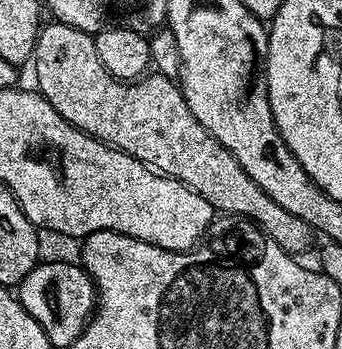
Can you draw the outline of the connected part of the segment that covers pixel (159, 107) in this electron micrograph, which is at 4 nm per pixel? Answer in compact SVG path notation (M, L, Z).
M58 23L44 24L35 40L35 51L33 54L33 66L35 65L35 81L38 92L50 105L52 105L62 117L73 127L77 127L90 137L95 137L103 141L106 145L111 145L114 149L125 151L133 155L138 161L143 161L146 165L152 166L161 173L166 173L168 177L176 177L182 185L188 185L201 199L205 199L211 205L212 210L223 215L234 215L248 221L254 221L260 231L269 239L273 239L280 247L292 255L303 255L311 245L313 230L305 219L297 219L297 215L292 215L285 211L285 207L273 203L245 171L241 171L241 163L233 159L233 155L189 111L189 107L183 98L182 88L177 87L176 82L170 77L162 77L160 73L152 72L144 75L134 83L124 83L118 81L97 59L97 47L92 34L81 31L77 27L60 25Z

